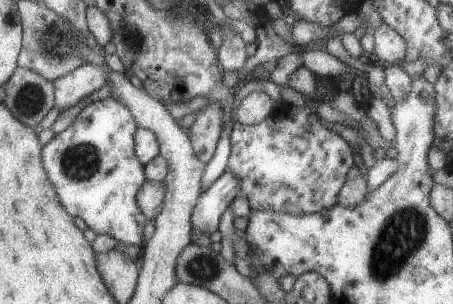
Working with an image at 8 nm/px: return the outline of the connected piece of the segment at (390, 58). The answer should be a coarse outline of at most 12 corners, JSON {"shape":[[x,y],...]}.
{"shape":[[383,22],[371,30],[372,59],[384,66],[406,59],[406,41]]}

